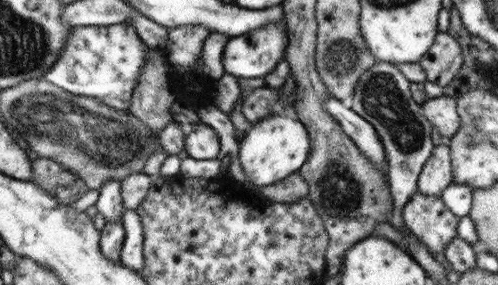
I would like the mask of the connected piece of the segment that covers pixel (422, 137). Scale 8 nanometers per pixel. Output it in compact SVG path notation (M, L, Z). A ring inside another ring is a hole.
M377 61L364 71L357 82L350 107L357 115L367 120L377 131L386 153L386 178L392 195L392 211L388 223L404 232L403 206L418 189L418 179L423 166L430 159L434 145L431 142L431 123L423 115L422 104L418 104L410 92L410 81L400 72L396 64Z

